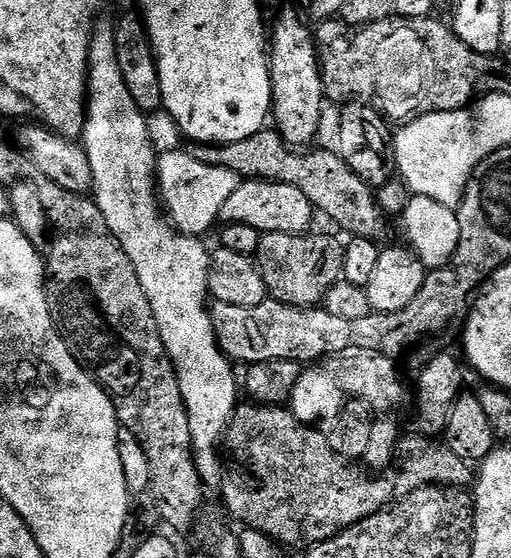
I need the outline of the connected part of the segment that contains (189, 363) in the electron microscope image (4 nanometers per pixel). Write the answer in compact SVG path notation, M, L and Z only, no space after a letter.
M104 20L98 21L89 40L89 81L83 145L93 173L91 194L99 212L103 212L103 220L107 220L107 228L111 228L113 238L119 240L131 264L135 264L139 284L143 284L143 292L147 292L147 300L151 304L155 324L159 324L159 336L173 362L183 396L183 404L187 408L197 472L202 483L209 484L216 478L218 481L223 470L219 447L225 437L225 429L228 428L229 421L233 419L233 412L239 405L239 399L237 399L239 378L238 375L237 378L233 375L234 363L221 351L221 346L217 343L215 336L209 303L211 298L209 292L210 251L208 249L205 251L200 237L180 234L167 221L158 195L155 193L155 167L159 154L158 151L153 151L153 138L149 135L150 119L135 104L135 100L131 100L131 92L127 92L123 72L119 72L114 29L112 21L110 23Z

